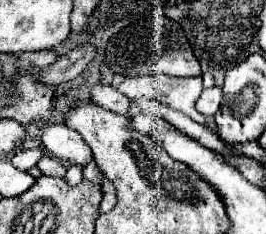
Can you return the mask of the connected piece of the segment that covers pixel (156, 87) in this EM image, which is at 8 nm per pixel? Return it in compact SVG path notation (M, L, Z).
M115 75L113 89L135 99L139 95L155 97L163 107L171 107L189 115L197 123L207 123L209 119L195 109L195 101L203 89L201 77L167 77L167 75L145 75L145 77L123 77Z

